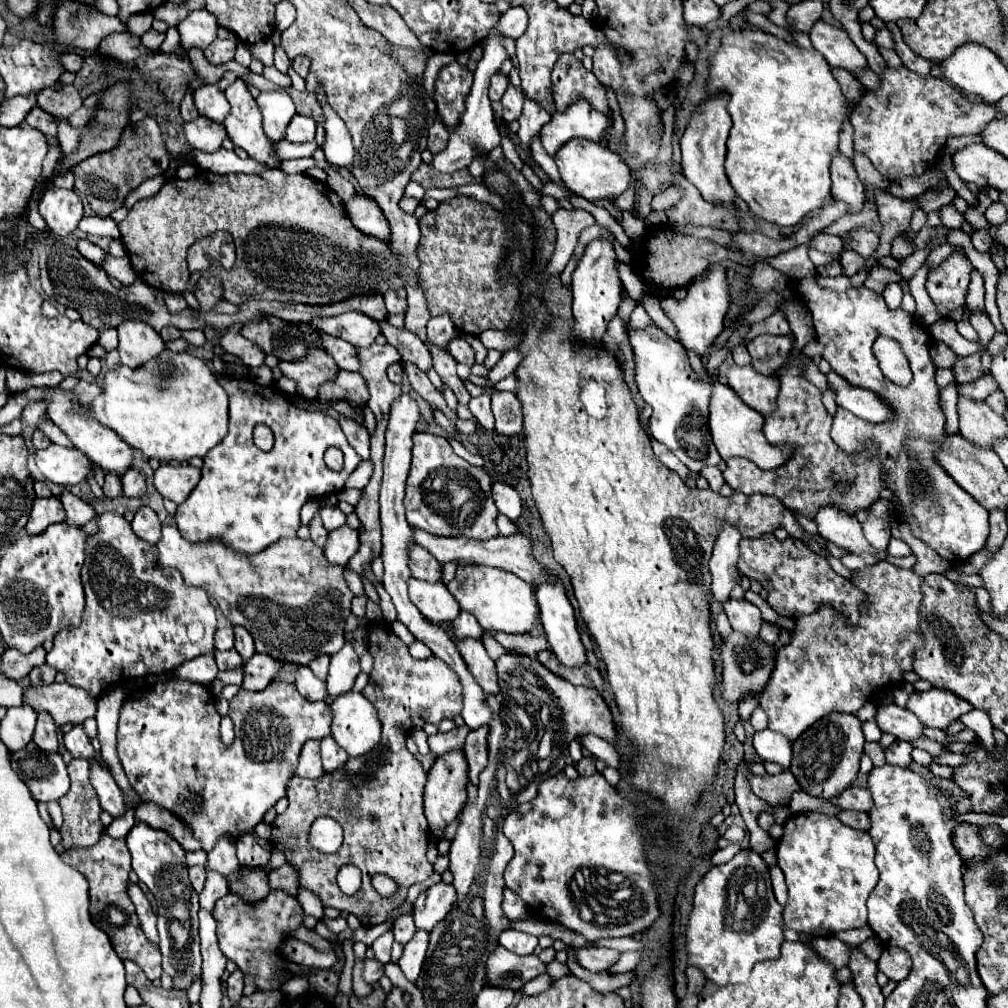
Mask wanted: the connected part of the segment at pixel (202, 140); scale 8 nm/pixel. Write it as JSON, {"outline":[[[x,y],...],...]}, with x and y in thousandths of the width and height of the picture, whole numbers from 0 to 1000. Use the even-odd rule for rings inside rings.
{"outline":[[[197,115],[189,121],[184,121],[182,131],[184,131],[184,137],[186,137],[188,145],[193,147],[193,149],[199,149],[199,151],[217,149],[221,137],[225,135],[223,125],[219,125],[211,119],[205,119],[203,115]]]}

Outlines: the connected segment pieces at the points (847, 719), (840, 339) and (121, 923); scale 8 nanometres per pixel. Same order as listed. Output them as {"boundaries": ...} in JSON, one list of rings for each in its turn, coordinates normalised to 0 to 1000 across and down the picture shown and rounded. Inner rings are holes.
{"boundaries":[[[[820,708],[801,722],[787,736],[787,754],[783,764],[793,774],[795,782],[811,792],[824,792],[836,786],[852,768],[852,754],[856,748],[858,730],[854,724],[854,714],[848,708]]],[[[809,272],[803,274],[801,284],[797,284],[797,300],[807,312],[811,339],[816,343],[816,355],[824,361],[826,369],[846,383],[864,385],[892,409],[884,419],[860,421],[832,405],[826,415],[824,435],[838,448],[848,448],[856,437],[868,437],[874,442],[874,458],[880,464],[878,478],[888,488],[888,510],[902,518],[906,530],[924,542],[934,554],[947,558],[959,556],[963,550],[971,548],[981,534],[981,508],[943,478],[939,468],[936,468],[926,454],[926,448],[938,433],[938,411],[932,405],[932,387],[928,381],[930,363],[922,353],[924,333],[916,321],[896,306],[880,306],[876,294],[858,284],[840,286],[838,290],[816,288],[811,282]],[[872,331],[884,333],[894,341],[906,367],[902,383],[890,383],[874,371],[864,347]]],[[[106,827],[100,829],[96,837],[90,841],[70,841],[61,847],[63,855],[78,863],[86,875],[88,875],[88,891],[90,891],[90,911],[96,921],[108,927],[110,937],[120,952],[132,952],[140,958],[144,968],[148,972],[156,972],[160,968],[160,944],[156,938],[152,938],[142,923],[138,921],[138,913],[134,907],[134,899],[130,897],[130,891],[126,889],[126,877],[128,877],[128,865],[130,865],[130,847],[126,843],[124,833],[108,831]],[[82,843],[82,845],[76,845]],[[76,847],[88,847],[80,855],[76,855]]]]}

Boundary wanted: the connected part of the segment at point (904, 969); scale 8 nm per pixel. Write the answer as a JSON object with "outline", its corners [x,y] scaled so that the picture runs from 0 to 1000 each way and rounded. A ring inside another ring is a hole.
{"outline":[[[878,940],[872,954],[870,954],[870,958],[884,972],[892,974],[904,962],[904,948],[900,948],[900,944],[896,944],[894,940]]]}

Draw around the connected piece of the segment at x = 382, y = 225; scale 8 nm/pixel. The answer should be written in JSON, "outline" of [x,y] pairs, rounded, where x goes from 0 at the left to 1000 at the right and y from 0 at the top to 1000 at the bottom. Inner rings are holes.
{"outline":[[[354,194],[350,200],[346,200],[342,204],[344,204],[344,212],[346,212],[350,224],[356,226],[356,230],[386,242],[388,226],[384,222],[384,216],[380,214],[380,210],[376,210],[376,204],[370,198]]]}

